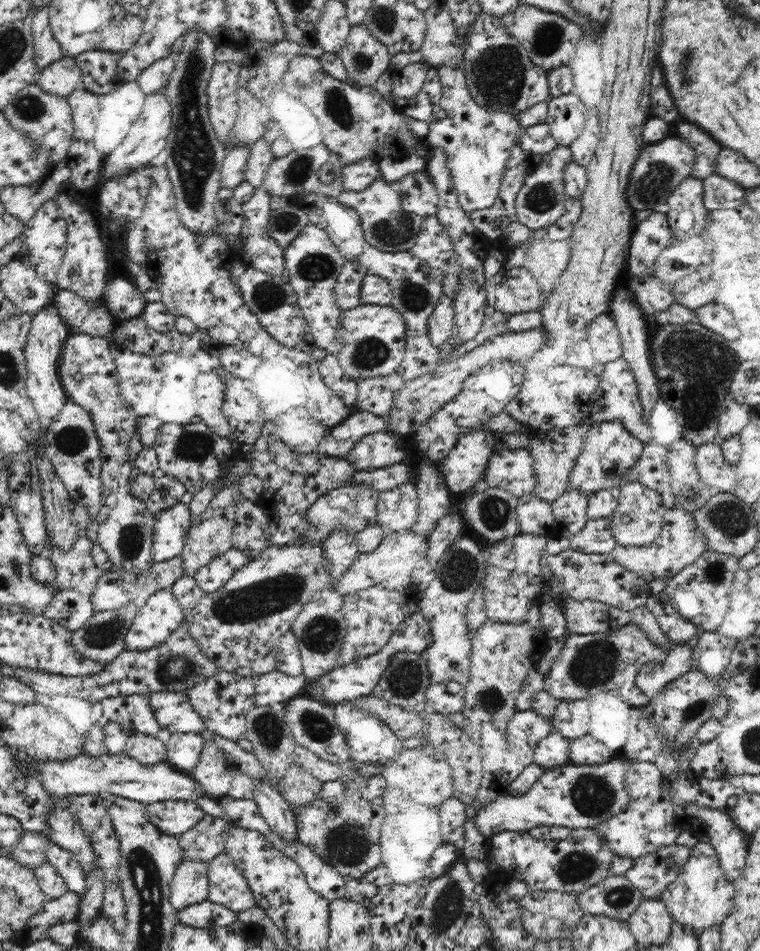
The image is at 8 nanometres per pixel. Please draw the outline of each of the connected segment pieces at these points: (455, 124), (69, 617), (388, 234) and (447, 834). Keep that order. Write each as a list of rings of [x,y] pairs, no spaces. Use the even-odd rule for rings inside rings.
[[[440,66],[436,69],[440,74],[439,82],[442,82],[443,96],[439,106],[443,114],[437,122],[429,123],[426,142],[431,147],[442,148],[445,152],[451,182],[456,189],[458,202],[462,205],[462,209],[466,210],[466,214],[472,210],[490,208],[492,202],[496,202],[498,198],[510,149],[514,143],[518,142],[532,155],[546,154],[559,144],[552,136],[547,122],[520,128],[515,115],[499,111],[490,113],[481,108],[468,90],[464,67],[462,70],[460,67],[452,68],[452,66]]]
[[[89,584],[85,587],[77,586],[70,587],[68,590],[59,590],[50,602],[50,606],[46,606],[42,614],[74,632],[84,626],[94,614],[92,602],[86,595],[88,591]],[[64,600],[72,604],[66,604]]]
[[[380,178],[369,184],[362,192],[342,191],[338,201],[353,208],[360,217],[360,226],[364,229],[364,239],[368,244],[384,252],[410,251],[420,232],[423,218],[404,210],[400,193],[390,182]]]
[[[452,797],[438,806],[441,821],[441,837],[443,843],[455,844],[457,847],[464,844],[463,832],[467,822],[467,800]]]

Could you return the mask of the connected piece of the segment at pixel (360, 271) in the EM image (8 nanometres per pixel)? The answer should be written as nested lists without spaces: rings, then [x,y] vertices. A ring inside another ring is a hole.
[[[346,261],[341,268],[334,285],[334,301],[343,311],[362,305],[360,291],[362,281],[368,274],[363,265],[357,261]]]

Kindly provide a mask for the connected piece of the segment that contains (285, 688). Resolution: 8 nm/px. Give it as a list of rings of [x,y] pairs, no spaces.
[[[278,670],[262,673],[255,678],[255,706],[268,706],[275,702],[285,703],[300,694],[300,688],[308,681],[304,672],[288,676]]]

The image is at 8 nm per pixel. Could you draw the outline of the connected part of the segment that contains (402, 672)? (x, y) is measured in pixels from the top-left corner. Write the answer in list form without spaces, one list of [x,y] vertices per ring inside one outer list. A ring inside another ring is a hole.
[[[414,653],[399,656],[390,660],[390,666],[382,672],[371,695],[397,704],[416,716],[417,711],[427,708],[429,672],[426,658]]]

